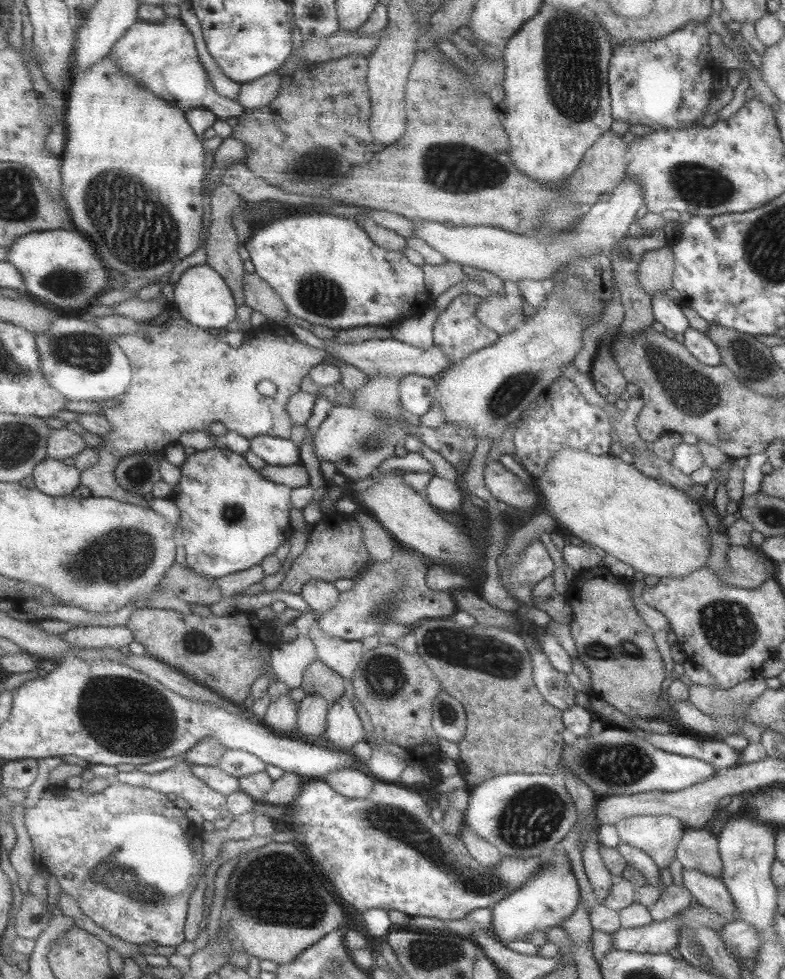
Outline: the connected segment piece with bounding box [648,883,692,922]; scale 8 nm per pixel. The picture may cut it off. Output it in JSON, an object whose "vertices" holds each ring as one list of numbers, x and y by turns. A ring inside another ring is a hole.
{"vertices":[[673,883,666,885,656,902,648,908,651,920,661,922,669,919,675,913,688,908,691,899,692,896,685,887,678,887]]}

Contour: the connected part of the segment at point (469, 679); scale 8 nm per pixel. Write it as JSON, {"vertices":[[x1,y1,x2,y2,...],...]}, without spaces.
{"vertices":[[443,617,436,619,424,619,422,625,414,629,418,640,418,653,423,656,430,665,432,672,441,680,443,684,443,690,449,692,451,696,457,698,465,707,468,713,468,734,465,739,459,744,460,748,460,759,466,764,466,768,463,768,463,776,467,779,468,784,471,789,480,785,482,782,489,780,497,775,507,774,510,772,526,772,526,773,545,773,545,774,555,774,555,772,560,772,563,767,562,764,562,752,566,747,569,736,567,734,566,724,563,721,564,712,557,709,550,702,547,702,546,698,543,697,541,691,538,690,538,686,535,682,534,676,534,662,532,657,532,652,527,646,525,640,520,635,519,632,509,632,509,630,496,627,496,626,483,626,478,622,468,628,460,626,457,624,455,617]]}

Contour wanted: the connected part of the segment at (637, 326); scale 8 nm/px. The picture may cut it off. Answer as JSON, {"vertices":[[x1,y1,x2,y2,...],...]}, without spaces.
{"vertices":[[663,228,651,232,650,236,642,236,640,238,631,238,625,236,619,243,615,243,613,248,609,250,609,258,613,266,613,277,617,281,617,288,620,292,620,301,624,308,624,317,620,324,620,334,625,338,631,338,633,334,641,334,645,328,649,328,655,319,652,317,652,310,649,306,650,297,644,288,641,288,637,280,637,265,641,261,641,257,645,252,651,250,658,250,658,248,665,247,669,240,665,237]]}

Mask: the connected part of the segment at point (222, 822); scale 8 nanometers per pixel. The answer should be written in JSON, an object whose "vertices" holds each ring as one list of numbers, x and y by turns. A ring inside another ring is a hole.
{"vertices":[[182,758,181,762,173,765,173,768,169,768,169,770,164,770,164,772,148,773,140,771,138,768,129,772,119,771,116,780,121,781,123,784,152,788,163,794,174,793,178,797,179,803,183,804,186,808,197,810,206,821,214,822,216,828,220,830,228,830,235,821,235,818,237,818,231,814,231,810,228,808,228,796,222,792,213,790,204,780,193,774,191,772,191,763,186,758]]}

